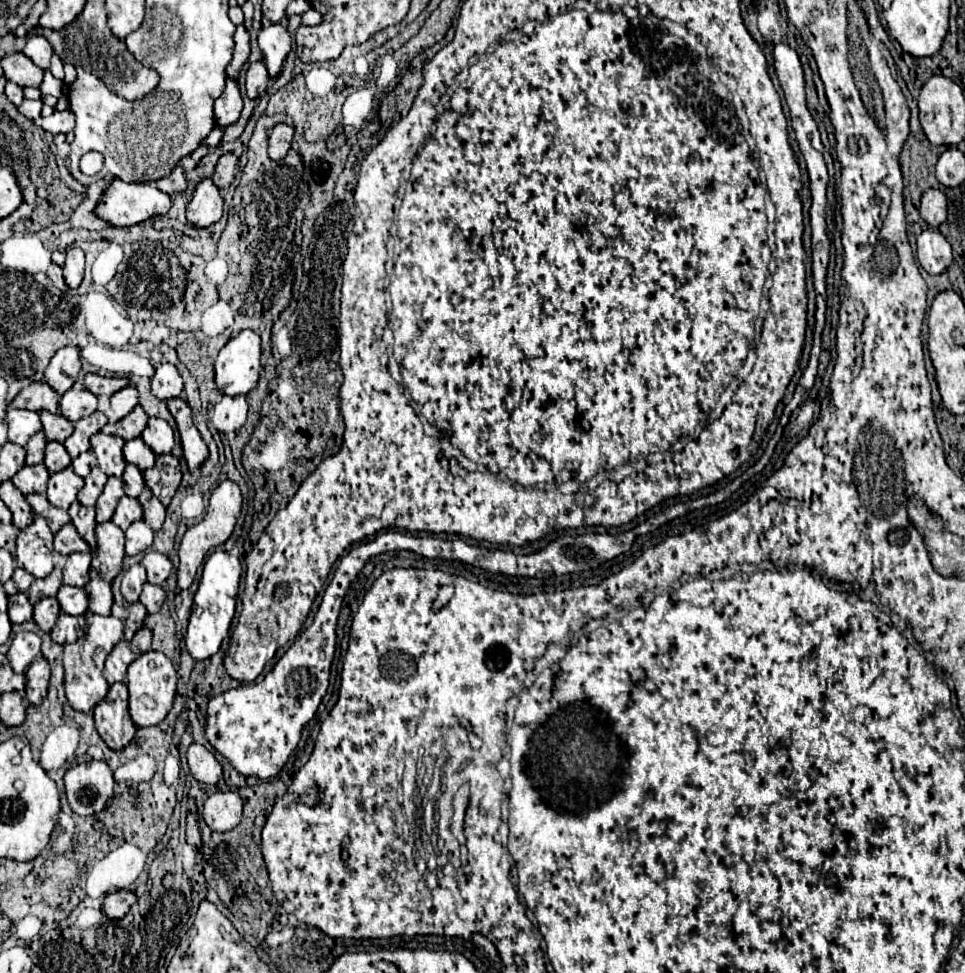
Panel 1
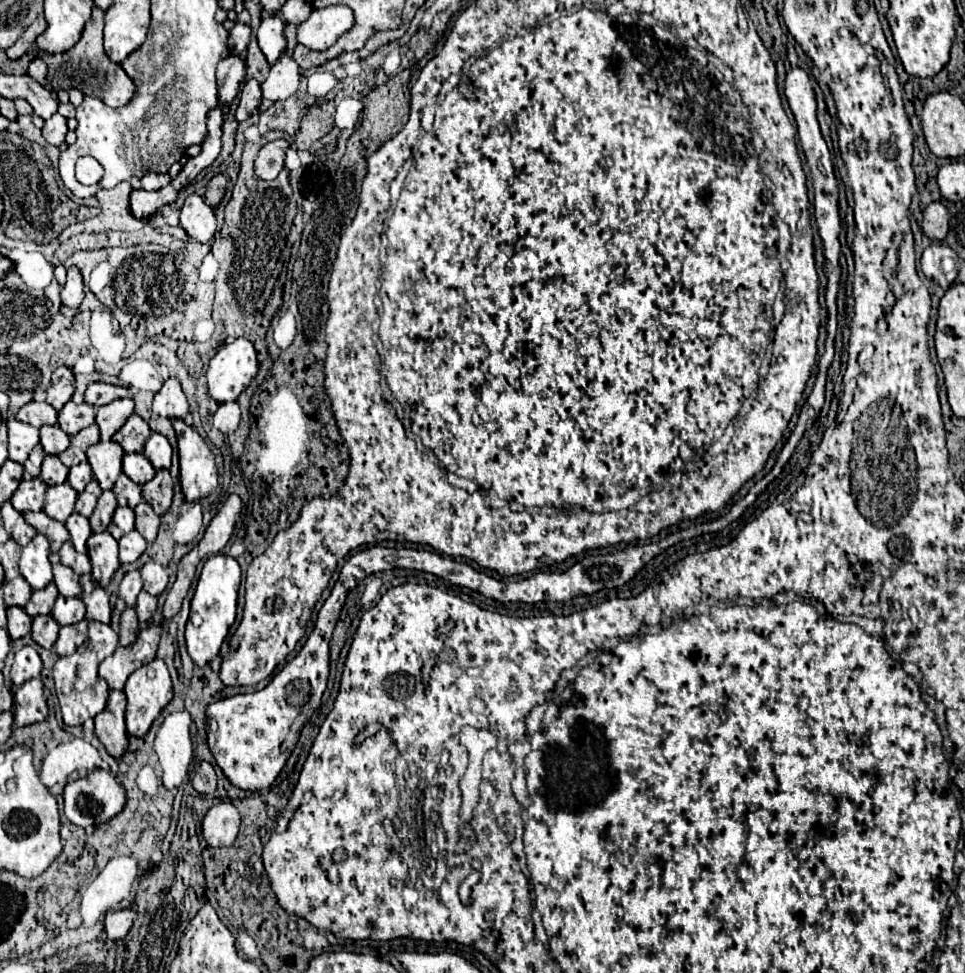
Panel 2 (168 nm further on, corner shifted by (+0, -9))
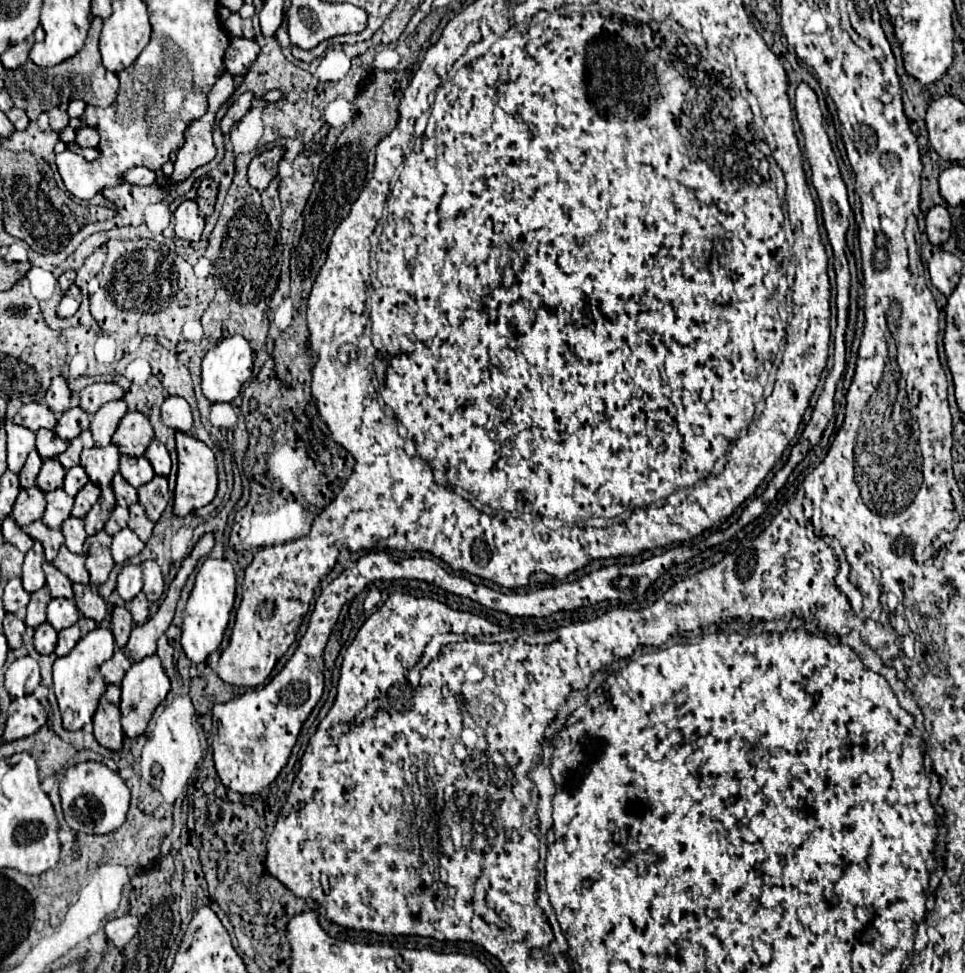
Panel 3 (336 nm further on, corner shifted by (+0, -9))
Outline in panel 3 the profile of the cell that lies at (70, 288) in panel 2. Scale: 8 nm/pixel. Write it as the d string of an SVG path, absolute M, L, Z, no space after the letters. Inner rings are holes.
M72 285L72 287L66 291L66 295L64 295L64 299L60 301L60 305L58 305L58 311L56 311L58 317L60 317L60 319L68 319L68 317L72 317L72 315L78 311L80 301L82 301L80 289L78 289L76 285Z

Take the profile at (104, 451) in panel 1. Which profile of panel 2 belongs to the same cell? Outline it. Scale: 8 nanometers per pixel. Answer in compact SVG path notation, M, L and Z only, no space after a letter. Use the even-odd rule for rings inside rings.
M100 441L88 447L86 457L88 463L92 465L94 477L100 483L100 487L112 489L118 475L122 473L122 457L124 457L122 447L114 441Z

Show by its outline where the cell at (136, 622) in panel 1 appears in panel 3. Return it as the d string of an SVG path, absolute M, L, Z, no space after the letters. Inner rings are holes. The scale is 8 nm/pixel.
M114 607L114 611L112 611L112 633L114 633L114 641L118 647L126 645L132 627L134 627L134 621L132 621L130 611L126 607Z

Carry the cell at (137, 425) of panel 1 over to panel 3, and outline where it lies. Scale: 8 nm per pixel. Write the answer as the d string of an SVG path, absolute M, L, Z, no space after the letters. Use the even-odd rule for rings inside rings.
M128 411L120 421L112 437L112 443L118 445L120 453L124 455L142 457L152 439L154 439L154 431L148 417L140 411Z

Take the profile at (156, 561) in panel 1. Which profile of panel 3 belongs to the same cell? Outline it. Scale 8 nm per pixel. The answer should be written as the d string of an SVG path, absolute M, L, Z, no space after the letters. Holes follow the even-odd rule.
M144 561L142 571L144 571L144 589L142 589L144 595L148 597L148 601L158 601L164 593L164 579L162 579L158 563Z

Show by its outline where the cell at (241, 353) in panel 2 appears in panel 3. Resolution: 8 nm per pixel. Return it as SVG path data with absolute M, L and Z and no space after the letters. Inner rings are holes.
M232 335L218 341L202 359L202 393L210 403L232 401L242 385L252 377L252 349L242 335Z

